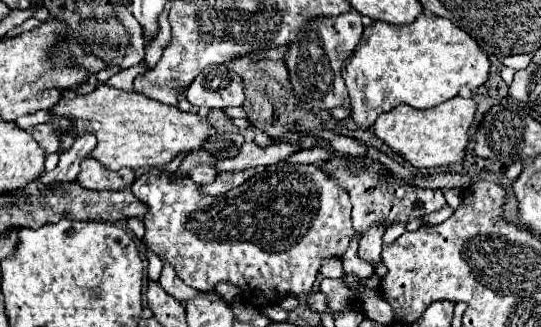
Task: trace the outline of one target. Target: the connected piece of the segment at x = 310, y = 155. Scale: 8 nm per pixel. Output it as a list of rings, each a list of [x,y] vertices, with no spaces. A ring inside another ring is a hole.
[[[308,148],[308,150],[300,150],[300,152],[294,152],[294,156],[288,156],[286,162],[292,162],[292,164],[318,164],[322,160],[330,160],[330,152],[324,150],[324,148]]]

